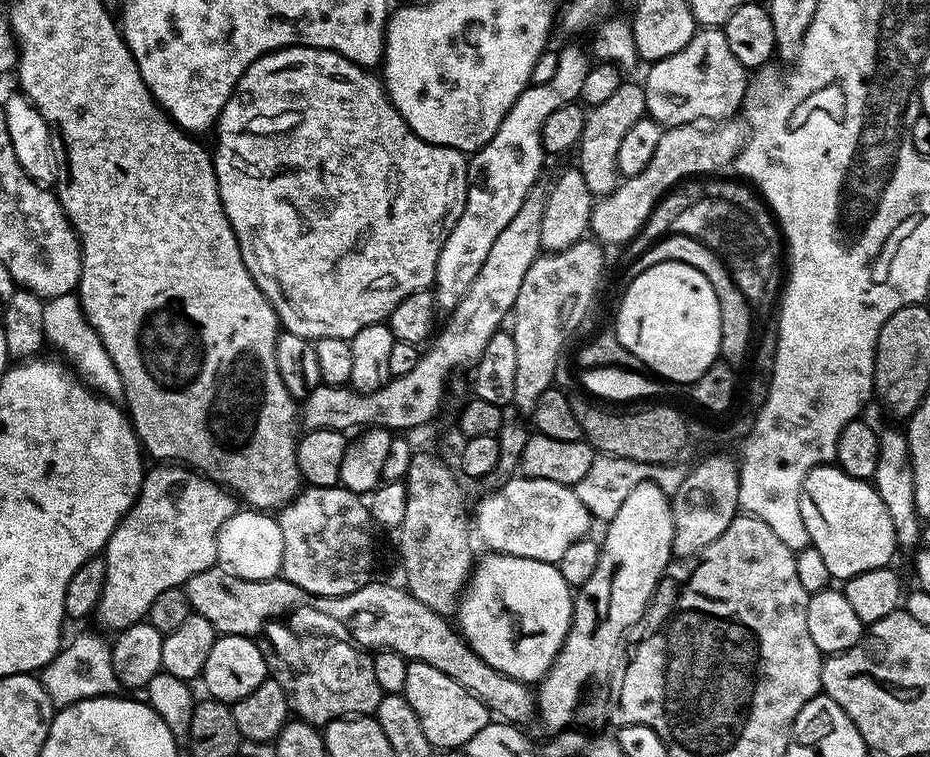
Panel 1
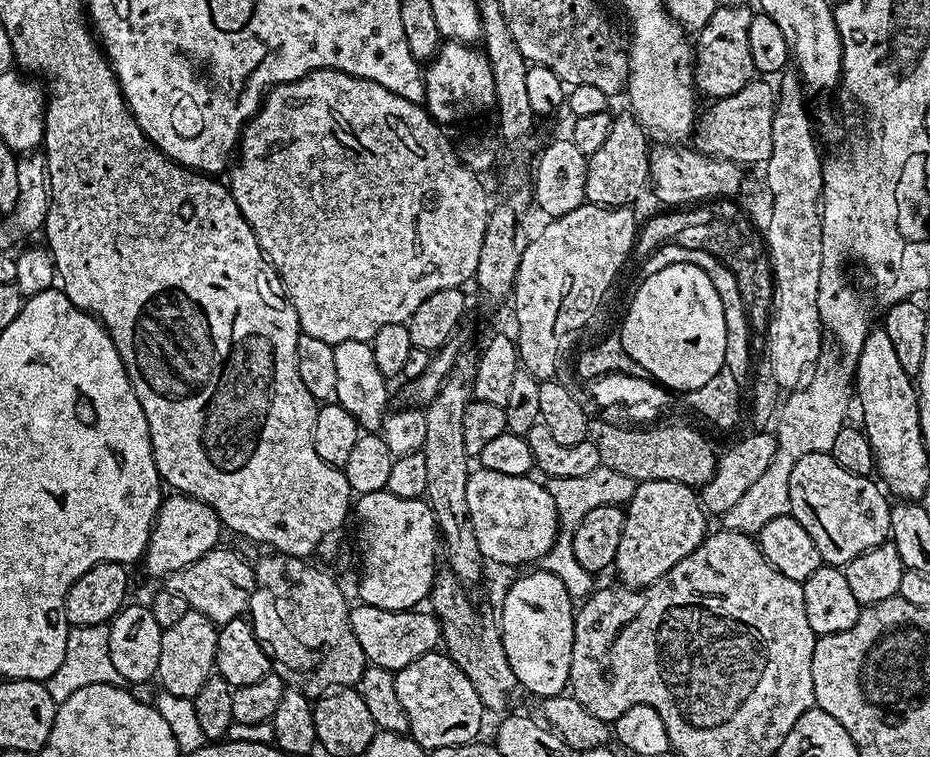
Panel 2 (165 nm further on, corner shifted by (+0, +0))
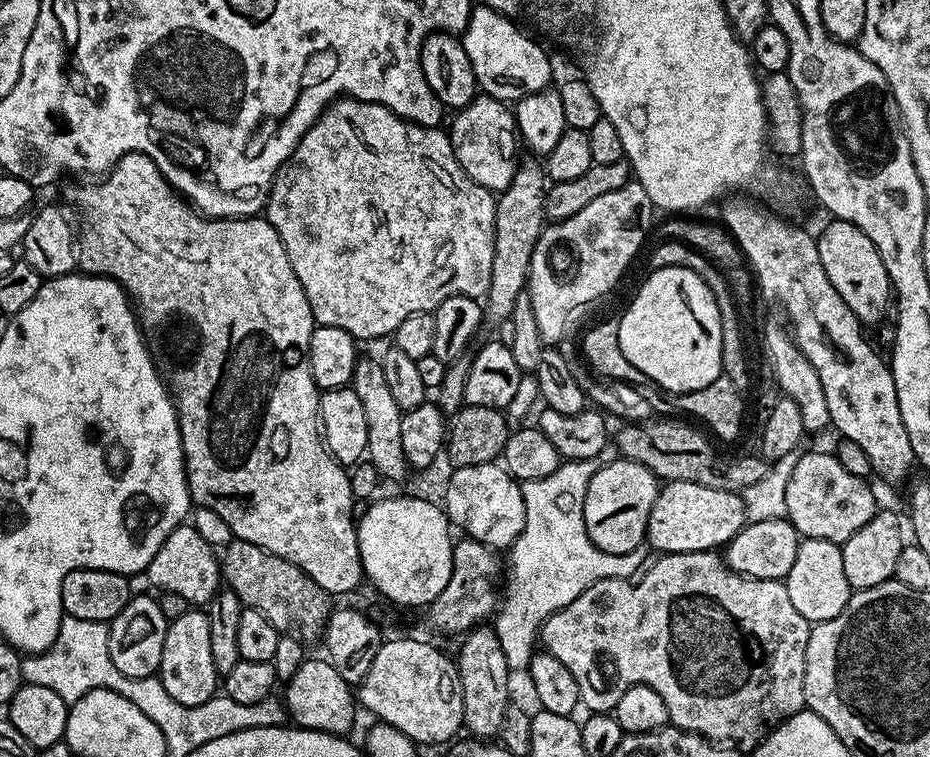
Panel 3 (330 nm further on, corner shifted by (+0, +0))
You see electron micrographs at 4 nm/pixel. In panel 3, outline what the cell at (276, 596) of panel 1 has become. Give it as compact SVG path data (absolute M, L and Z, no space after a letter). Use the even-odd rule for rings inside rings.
M192 522L180 524L158 546L158 554L150 558L146 569L150 583L160 592L182 594L189 606L207 606L222 588L222 564L218 552L208 545L208 540L192 525Z

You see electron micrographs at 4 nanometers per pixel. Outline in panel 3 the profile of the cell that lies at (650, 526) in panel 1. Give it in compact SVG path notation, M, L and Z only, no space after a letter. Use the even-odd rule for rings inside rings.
M669 480L661 487L648 519L647 547L657 548L657 553L711 552L727 546L744 528L744 498L739 492L714 490L710 486L698 486L694 482Z

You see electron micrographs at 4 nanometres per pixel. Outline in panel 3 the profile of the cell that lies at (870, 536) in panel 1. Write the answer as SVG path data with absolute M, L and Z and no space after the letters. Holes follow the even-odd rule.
M831 451L797 455L794 474L790 474L790 482L786 486L786 518L796 527L801 537L825 540L842 546L848 541L850 534L858 534L858 530L862 530L862 526L866 526L866 522L870 522L870 518L878 511L876 496L868 483L865 477L850 474L850 470L842 467L842 462L838 462Z

